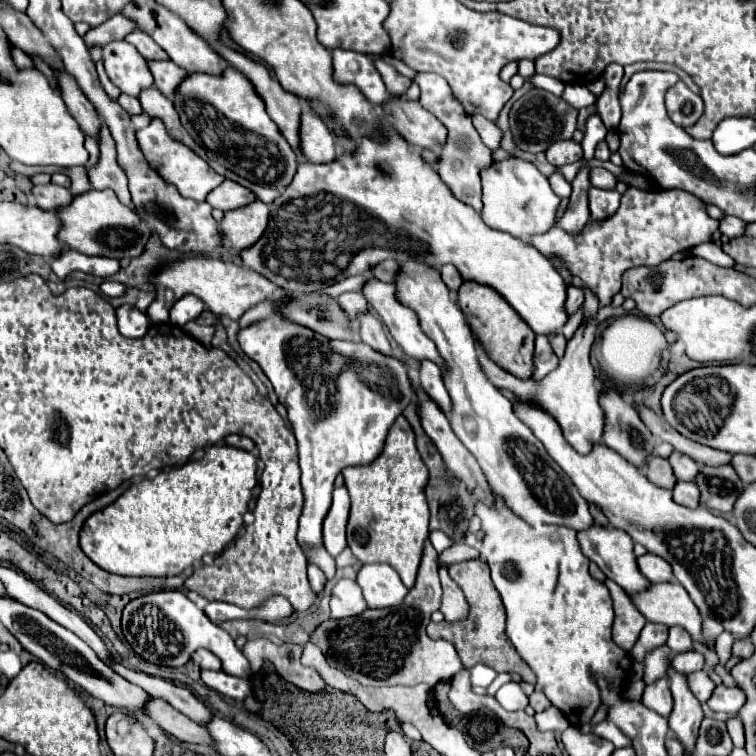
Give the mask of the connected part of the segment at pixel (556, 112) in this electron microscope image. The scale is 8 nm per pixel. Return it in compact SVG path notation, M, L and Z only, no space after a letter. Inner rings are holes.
M531 89L525 93L521 99L517 99L509 111L509 127L513 133L513 141L519 149L529 151L529 153L543 153L553 145L555 141L571 139L577 123L577 109L565 103L561 97L555 97L549 91L541 89ZM535 99L535 105L533 105Z

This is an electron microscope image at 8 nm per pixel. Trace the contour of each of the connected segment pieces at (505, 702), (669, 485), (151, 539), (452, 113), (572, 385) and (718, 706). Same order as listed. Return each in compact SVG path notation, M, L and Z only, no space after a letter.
M509 681L505 683L497 693L495 693L495 699L499 701L499 705L505 709L505 711L519 711L519 709L525 709L527 707L527 695L521 691L521 687L515 683L515 681Z
M653 457L648 464L647 479L657 487L672 490L677 482L669 462L663 457Z
M213 445L203 459L161 471L153 479L131 485L115 503L95 511L83 523L79 545L83 553L101 569L123 577L173 577L183 573L205 555L221 553L237 535L247 513L251 489L255 487L255 455L243 449Z
M415 73L413 81L421 89L419 103L429 113L433 113L449 131L449 139L441 151L439 165L437 165L441 179L447 183L447 187L451 189L451 193L459 201L469 203L475 211L481 211L481 171L485 167L491 167L491 163L493 163L491 161L491 149L483 145L479 133L475 131L473 123L471 123L471 117L465 113L461 103L457 103L457 99L451 93L451 87L445 83L443 77L439 77L435 73Z
M591 321L583 329L577 329L573 339L567 341L567 349L565 349L565 355L559 359L559 367L555 371L551 371L547 377L543 377L541 381L517 379L517 377L509 375L507 371L503 371L501 367L497 367L485 353L479 355L485 375L497 389L513 391L523 401L533 403L539 409L543 409L545 413L549 413L561 427L563 437L569 441L569 445L583 455L589 453L597 443L601 443L601 435L605 429L605 411L597 403L599 381L595 379L593 367L589 363L589 349L593 343L593 333L595 333L595 321Z
M723 683L715 687L711 699L707 701L707 705L713 709L713 711L723 711L723 713L729 713L729 715L735 715L745 703L745 693L737 687L725 687Z

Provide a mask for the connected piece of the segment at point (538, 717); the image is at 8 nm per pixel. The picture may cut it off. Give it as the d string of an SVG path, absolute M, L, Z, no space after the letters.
M549 707L547 711L535 713L535 721L541 731L561 733L561 731L565 731L565 727L569 727L569 721L565 719L565 715L557 707Z

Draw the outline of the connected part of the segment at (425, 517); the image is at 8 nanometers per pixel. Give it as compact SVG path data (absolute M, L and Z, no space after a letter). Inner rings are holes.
M397 417L385 439L381 455L361 467L345 467L345 487L351 495L351 513L347 523L347 545L361 563L387 563L399 575L405 587L413 587L423 541L429 537L429 509L425 499L427 467L421 461L415 435L403 417Z

